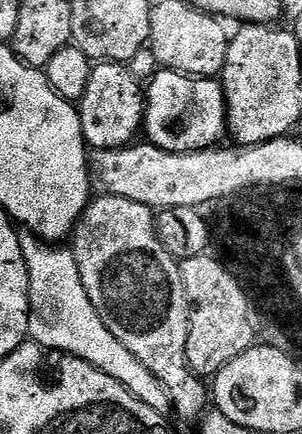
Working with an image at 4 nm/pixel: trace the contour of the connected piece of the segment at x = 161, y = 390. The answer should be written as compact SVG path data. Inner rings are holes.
M28 245L25 250L27 260L27 271L31 277L31 328L30 337L34 341L40 342L48 352L58 352L61 354L72 354L75 358L85 360L93 364L105 376L113 376L117 384L121 384L137 400L149 404L149 408L160 412L167 412L172 409L171 398L163 383L109 332L93 304L85 296L74 298L73 295L67 294L64 298L58 298L57 295L51 294L51 290L76 290L81 286L79 277L79 266L75 263L74 253L67 254L63 248L47 248L51 250L42 250L39 246Z

